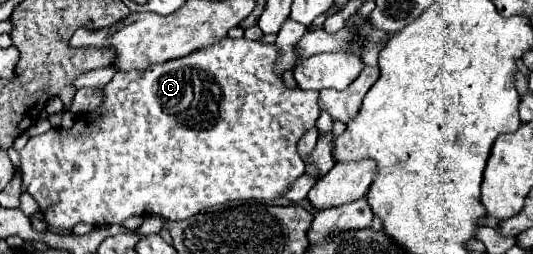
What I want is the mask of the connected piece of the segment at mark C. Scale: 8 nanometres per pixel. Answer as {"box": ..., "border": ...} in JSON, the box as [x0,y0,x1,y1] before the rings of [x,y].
{"box":[20,38,320,232],"border":[[[220,38],[212,46],[194,50],[188,56],[174,58],[162,64],[152,64],[150,68],[142,72],[116,72],[112,80],[102,86],[102,104],[88,114],[80,114],[74,120],[74,126],[68,130],[52,128],[46,134],[34,136],[28,140],[28,144],[20,150],[20,174],[22,184],[26,192],[38,202],[40,212],[44,214],[44,220],[52,232],[64,232],[72,230],[76,224],[92,224],[92,226],[104,226],[104,224],[124,224],[130,216],[140,214],[162,214],[168,220],[184,220],[198,212],[206,212],[209,209],[218,208],[227,202],[256,200],[270,202],[272,198],[278,198],[286,192],[288,184],[304,174],[304,160],[300,158],[296,150],[298,138],[310,130],[310,126],[316,124],[316,118],[320,114],[320,108],[316,104],[318,92],[314,90],[300,90],[300,88],[286,88],[280,78],[272,74],[272,66],[276,60],[276,46],[274,44],[262,44],[246,38]]]}

